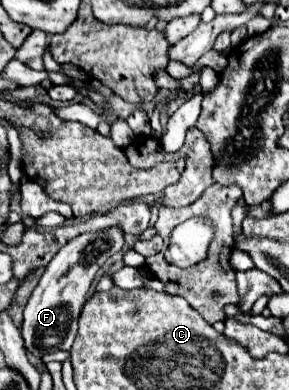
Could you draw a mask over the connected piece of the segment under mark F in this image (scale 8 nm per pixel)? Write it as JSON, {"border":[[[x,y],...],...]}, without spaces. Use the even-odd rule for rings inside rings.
{"border":[[[112,226],[96,232],[84,232],[58,250],[58,254],[46,266],[38,286],[34,288],[24,308],[22,338],[24,338],[24,348],[30,354],[42,358],[44,354],[54,350],[72,348],[72,342],[78,332],[78,318],[86,302],[86,294],[90,290],[94,274],[100,270],[106,258],[114,256],[122,248],[124,248],[124,230]]]}

